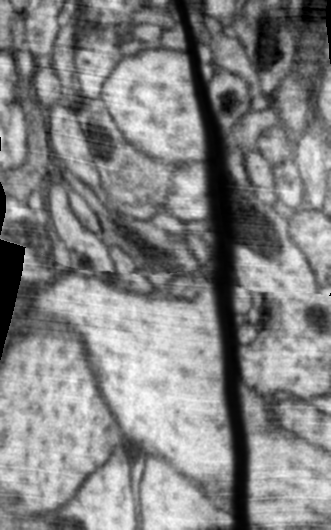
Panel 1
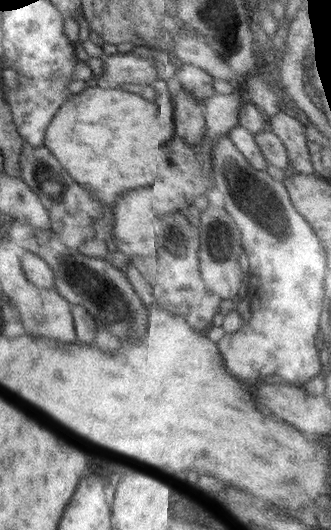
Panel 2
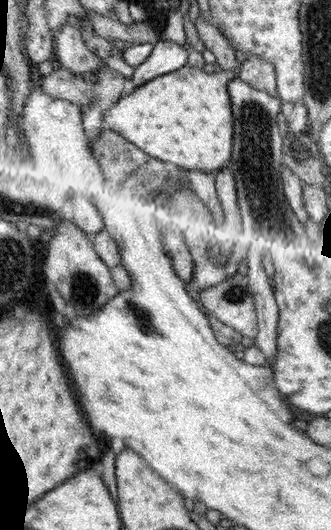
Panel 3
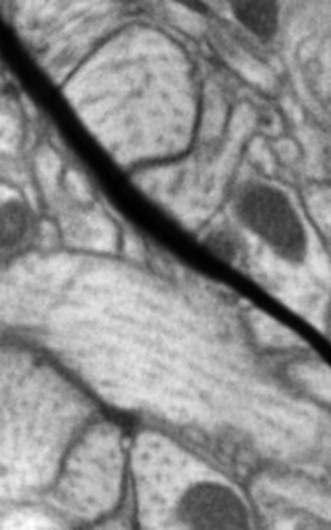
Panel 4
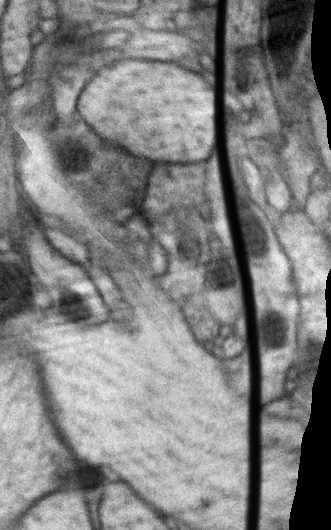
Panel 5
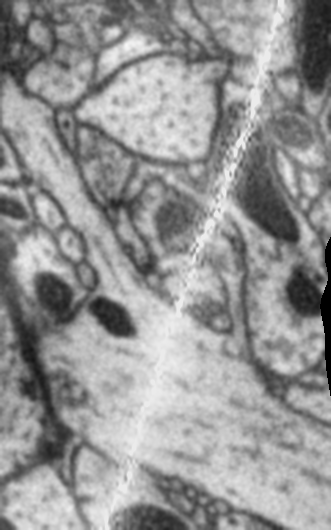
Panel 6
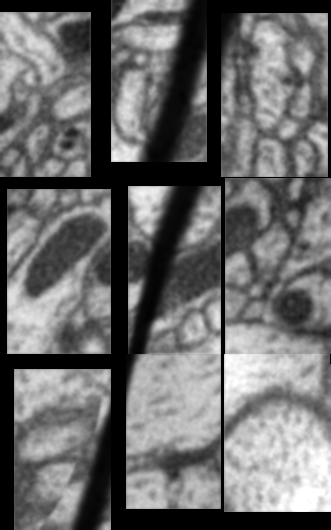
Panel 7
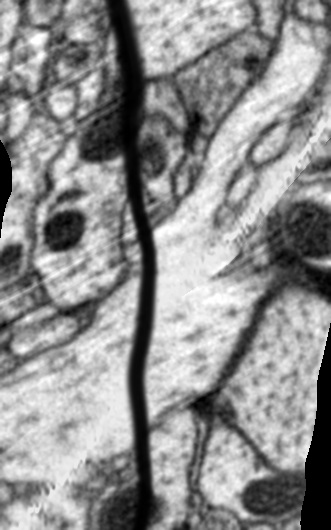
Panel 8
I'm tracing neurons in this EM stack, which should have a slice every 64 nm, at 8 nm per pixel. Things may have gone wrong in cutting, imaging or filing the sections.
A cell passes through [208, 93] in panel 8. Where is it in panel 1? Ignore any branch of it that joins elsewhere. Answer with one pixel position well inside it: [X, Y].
[130, 181]

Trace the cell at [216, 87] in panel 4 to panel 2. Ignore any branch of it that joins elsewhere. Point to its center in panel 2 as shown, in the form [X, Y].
[190, 128]

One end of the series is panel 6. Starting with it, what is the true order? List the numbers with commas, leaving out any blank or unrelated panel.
6, 3, 8, 5, 1, 2, 4, 7

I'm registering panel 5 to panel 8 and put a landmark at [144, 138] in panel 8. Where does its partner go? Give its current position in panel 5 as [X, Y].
[193, 219]

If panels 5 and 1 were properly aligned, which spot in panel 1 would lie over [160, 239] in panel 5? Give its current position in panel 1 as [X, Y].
[200, 235]

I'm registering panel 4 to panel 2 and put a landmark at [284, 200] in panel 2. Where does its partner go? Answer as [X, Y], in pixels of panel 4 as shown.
[296, 207]

